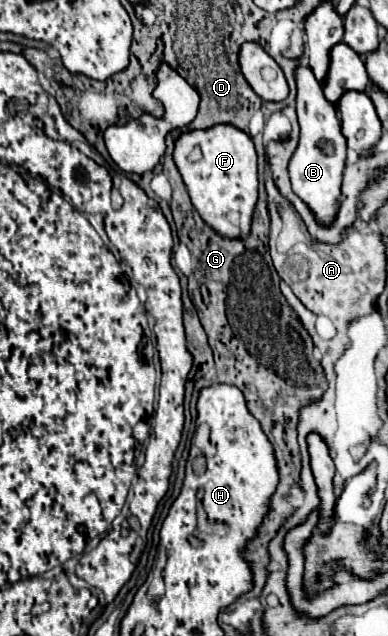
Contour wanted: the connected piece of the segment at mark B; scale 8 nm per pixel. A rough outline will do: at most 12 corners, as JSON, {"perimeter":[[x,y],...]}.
{"perimeter":[[296,66],[292,190],[330,224],[346,138],[310,66]]}

